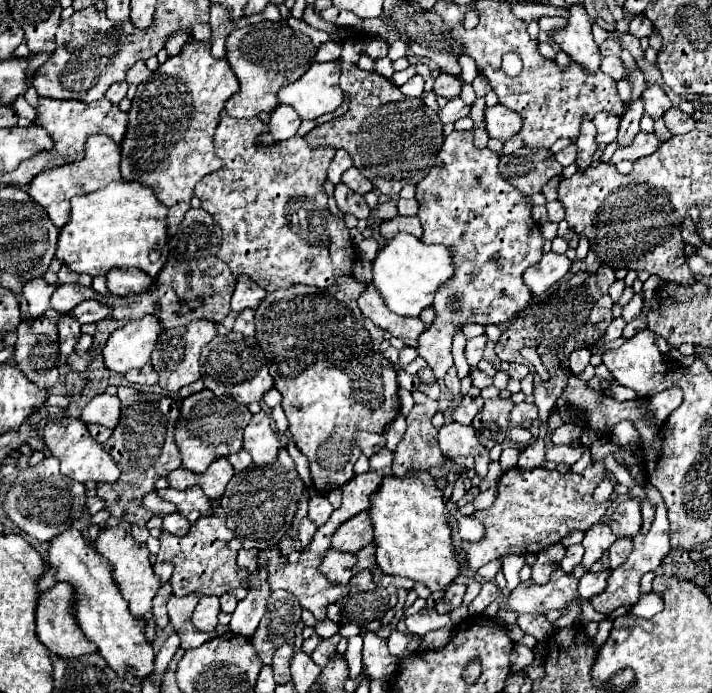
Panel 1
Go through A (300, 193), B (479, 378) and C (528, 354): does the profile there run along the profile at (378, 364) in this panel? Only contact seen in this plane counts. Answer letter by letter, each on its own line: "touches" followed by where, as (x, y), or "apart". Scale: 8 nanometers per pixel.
A: touches (311, 285)
B: apart
C: apart

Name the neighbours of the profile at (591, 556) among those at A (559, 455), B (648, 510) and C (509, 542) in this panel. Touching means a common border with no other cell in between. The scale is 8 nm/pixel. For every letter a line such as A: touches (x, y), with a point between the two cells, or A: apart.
A: apart
B: apart
C: touches (592, 526)

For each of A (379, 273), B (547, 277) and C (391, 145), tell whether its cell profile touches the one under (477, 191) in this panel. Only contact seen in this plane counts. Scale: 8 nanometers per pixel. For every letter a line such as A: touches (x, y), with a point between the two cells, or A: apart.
A: touches (452, 263)
B: touches (527, 269)
C: touches (434, 162)

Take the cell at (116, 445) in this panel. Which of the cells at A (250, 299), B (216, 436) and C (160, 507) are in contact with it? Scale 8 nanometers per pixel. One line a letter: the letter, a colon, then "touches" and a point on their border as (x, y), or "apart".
A: apart
B: touches (175, 439)
C: touches (144, 506)

